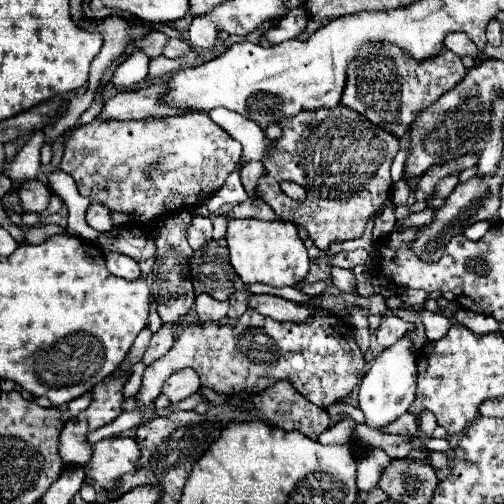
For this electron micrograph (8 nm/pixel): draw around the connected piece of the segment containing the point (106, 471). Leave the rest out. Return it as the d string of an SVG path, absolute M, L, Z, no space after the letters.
M112 436L112 438L104 438L100 442L94 444L94 456L90 460L90 464L84 464L84 472L88 478L92 478L94 482L98 482L104 490L114 492L116 490L116 482L128 474L128 472L136 472L140 468L140 444L136 438L132 436Z

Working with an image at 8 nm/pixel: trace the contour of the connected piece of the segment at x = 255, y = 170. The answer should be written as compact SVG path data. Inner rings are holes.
M248 162L244 168L242 168L242 184L248 192L250 198L254 198L256 194L256 186L258 186L258 180L266 174L264 170L264 164L262 162Z

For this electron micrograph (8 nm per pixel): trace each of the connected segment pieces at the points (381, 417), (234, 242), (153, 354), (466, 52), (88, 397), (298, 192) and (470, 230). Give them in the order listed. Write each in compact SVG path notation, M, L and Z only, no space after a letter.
M404 336L392 348L386 348L380 356L374 358L370 370L362 376L358 390L358 406L366 416L366 426L370 428L386 428L404 412L408 412L416 394L416 356L412 354L414 344Z
M234 218L228 224L228 252L230 264L244 284L270 284L270 286L296 286L308 272L308 250L298 236L298 228L288 220L258 220L258 218Z
M184 318L182 322L172 322L172 324L162 324L160 330L152 336L148 350L144 352L144 364L150 366L152 362L156 362L158 358L162 358L174 344L174 336L176 332L184 326Z
M450 34L446 36L446 48L452 50L454 54L458 54L460 58L462 56L472 56L472 58L478 58L480 50L472 44L472 40L466 36L466 34Z
M91 390L86 392L85 395L74 399L70 402L70 410L66 414L62 414L62 420L64 422L70 420L74 416L77 416L82 410L86 409L92 400Z
M283 181L280 184L281 190L296 202L303 202L306 196L306 191L302 186L290 181Z
M476 222L476 224L468 226L468 228L464 228L462 234L464 234L468 240L480 240L480 238L488 232L488 228L490 228L490 226L482 226L482 222Z

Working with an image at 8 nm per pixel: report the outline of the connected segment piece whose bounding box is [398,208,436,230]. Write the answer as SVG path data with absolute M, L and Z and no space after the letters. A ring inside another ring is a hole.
M426 208L426 210L422 210L422 212L416 212L416 214L412 214L412 216L404 218L404 220L400 220L400 222L398 222L398 230L410 228L410 226L424 226L424 224L428 224L430 220L434 220L434 216L436 216L436 208Z

